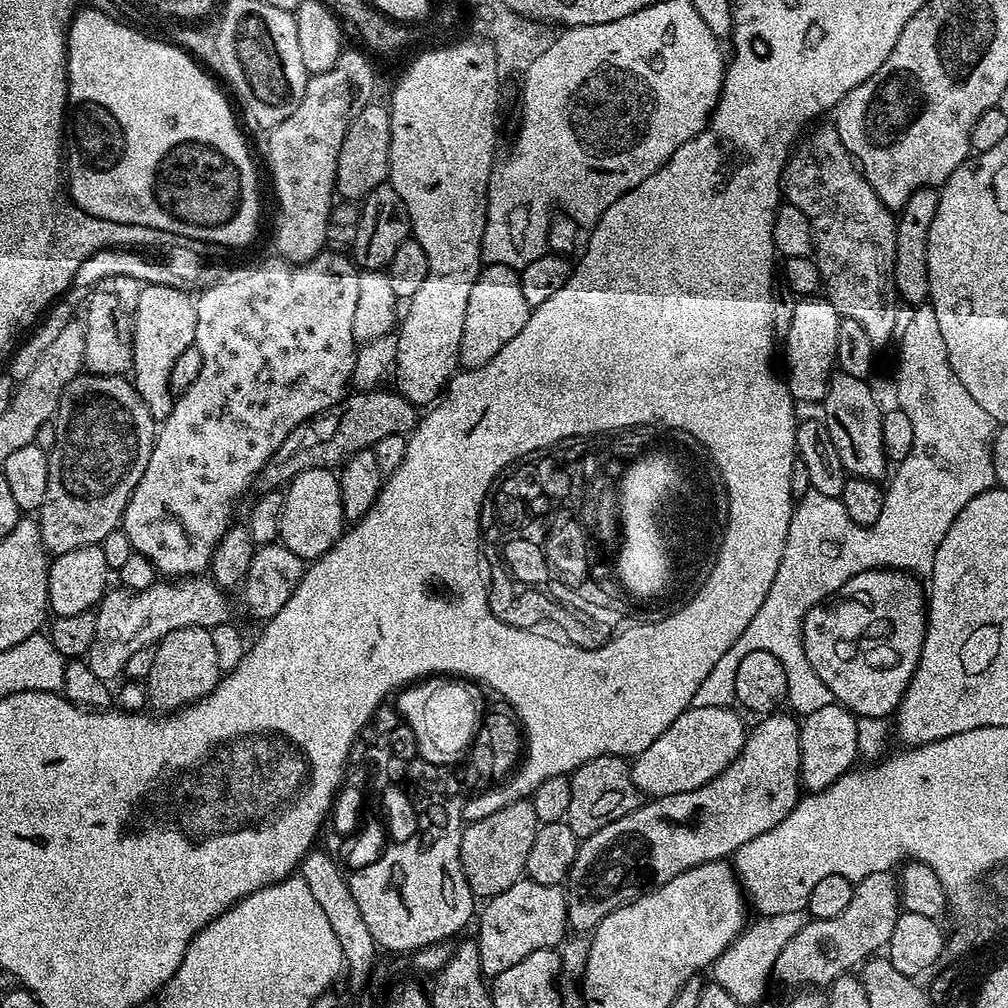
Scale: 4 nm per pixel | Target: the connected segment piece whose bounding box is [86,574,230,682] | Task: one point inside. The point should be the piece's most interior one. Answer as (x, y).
(125, 620)

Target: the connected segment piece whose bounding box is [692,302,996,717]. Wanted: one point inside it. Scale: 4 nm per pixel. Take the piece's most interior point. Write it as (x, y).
(950, 460)

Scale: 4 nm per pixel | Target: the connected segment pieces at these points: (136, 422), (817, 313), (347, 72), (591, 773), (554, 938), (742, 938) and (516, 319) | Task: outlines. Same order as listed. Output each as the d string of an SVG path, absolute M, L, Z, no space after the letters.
M91 374L75 376L68 383L56 407L54 421L56 437L53 448L47 451L49 478L45 500L38 509L38 523L45 550L52 556L61 556L66 550L101 545L111 531L121 527L126 506L150 462L158 422L146 410L146 402L142 402L131 379Z
M823 295L797 299L794 314L790 318L790 330L783 337L784 360L788 363L786 383L793 401L819 405L827 393L828 380L836 364L835 342L838 337L840 315Z
M345 50L330 70L309 75L306 94L302 94L302 102L298 102L294 114L290 114L286 122L278 122L266 136L268 168L272 171L272 188L276 191L276 233L272 236L276 243L275 255L292 264L305 264L325 251L327 245L324 243L328 240L328 215L332 212L332 196L336 192L338 150L342 150L342 138L346 138L350 122L370 103L376 88L376 72L367 60L369 57L360 52Z
M599 756L570 776L570 810L566 823L578 838L593 836L602 826L630 814L642 803L642 793L634 786L632 769L623 756Z
M521 878L510 886L510 890L502 890L502 894L491 897L485 904L488 905L480 916L480 933L474 936L481 958L481 974L485 978L495 978L502 974L502 970L510 970L510 966L522 962L526 954L534 954L534 950L555 949L564 932L569 931L568 898L565 889L558 884L543 884Z
M791 912L790 914L774 914L773 916L760 916L756 921L749 923L744 931L737 936L736 941L716 959L710 969L711 979L715 983L726 986L730 994L734 994L736 1001L742 1006L756 1004L764 996L768 988L768 976L773 975L778 954L782 954L782 946L806 923L804 912Z
M489 264L481 267L480 276L470 289L470 302L466 302L466 322L462 322L460 364L465 369L486 366L526 326L530 309L522 295L520 273L515 267Z

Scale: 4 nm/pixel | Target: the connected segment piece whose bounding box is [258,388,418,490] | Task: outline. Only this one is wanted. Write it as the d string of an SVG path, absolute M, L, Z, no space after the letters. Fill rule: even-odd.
M377 388L370 392L351 393L337 405L336 412L321 413L295 427L268 459L267 466L259 474L258 482L263 485L263 489L272 490L286 486L305 470L333 469L343 465L358 450L371 448L390 434L411 433L417 423L417 407L394 390L386 392L384 388Z

